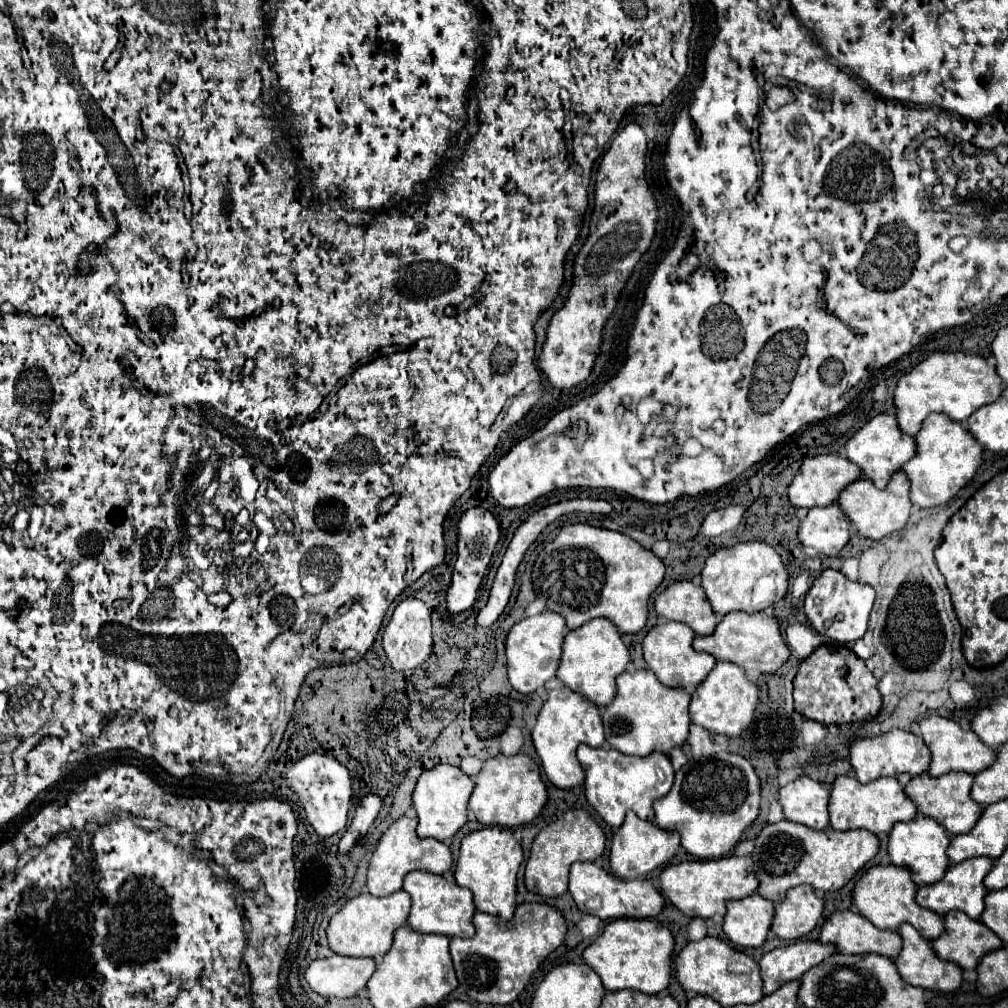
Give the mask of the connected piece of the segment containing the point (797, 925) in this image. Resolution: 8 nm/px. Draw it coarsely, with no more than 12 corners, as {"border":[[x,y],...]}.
{"border":[[809,885],[789,889],[771,931],[801,939],[821,919],[825,901]]}

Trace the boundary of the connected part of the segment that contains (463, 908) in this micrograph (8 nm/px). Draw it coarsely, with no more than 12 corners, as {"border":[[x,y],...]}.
{"border":[[413,871],[403,889],[419,933],[473,937],[473,893]]}

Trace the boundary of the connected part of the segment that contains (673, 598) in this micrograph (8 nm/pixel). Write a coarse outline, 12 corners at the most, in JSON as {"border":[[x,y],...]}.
{"border":[[669,585],[655,611],[689,625],[697,635],[715,631],[719,619],[701,585]]}

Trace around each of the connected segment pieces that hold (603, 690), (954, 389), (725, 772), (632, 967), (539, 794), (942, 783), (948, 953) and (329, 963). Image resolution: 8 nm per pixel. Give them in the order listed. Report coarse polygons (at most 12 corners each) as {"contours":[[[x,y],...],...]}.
{"contours":[[[609,619],[563,643],[557,677],[595,705],[617,695],[631,661]],[[933,353],[899,379],[905,435],[929,413],[963,423],[1005,383],[981,355]],[[733,753],[689,763],[653,803],[687,853],[719,859],[759,815]],[[615,919],[583,959],[607,991],[661,993],[673,933]],[[489,759],[469,809],[479,823],[531,823],[547,805],[539,765]],[[971,773],[919,775],[905,793],[951,835],[975,827]],[[963,911],[945,915],[945,933],[931,945],[941,959],[975,969],[1003,947]],[[315,959],[305,979],[323,997],[355,997],[377,963]]]}

